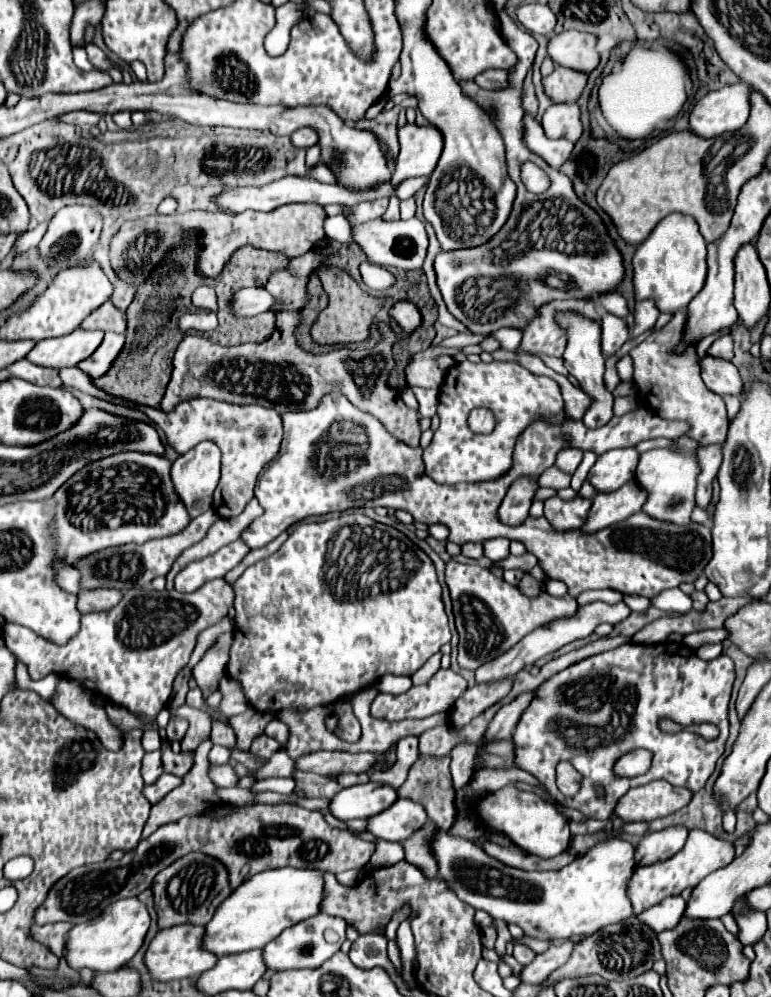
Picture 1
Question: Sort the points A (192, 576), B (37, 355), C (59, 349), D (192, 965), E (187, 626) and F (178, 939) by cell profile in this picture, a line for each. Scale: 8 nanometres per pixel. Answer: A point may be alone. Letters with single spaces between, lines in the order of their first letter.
A
B C
D F
E

